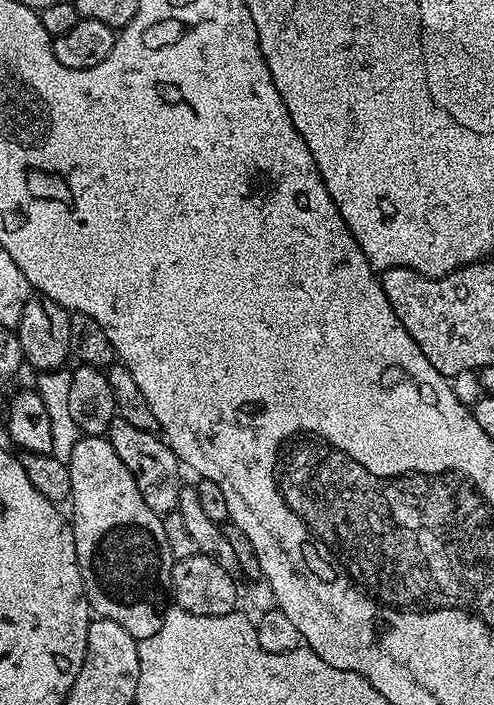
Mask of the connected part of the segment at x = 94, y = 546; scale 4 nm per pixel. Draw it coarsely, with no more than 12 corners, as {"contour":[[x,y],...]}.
{"contour":[[103,435],[66,463],[74,550],[97,617],[162,626],[163,519]]}

